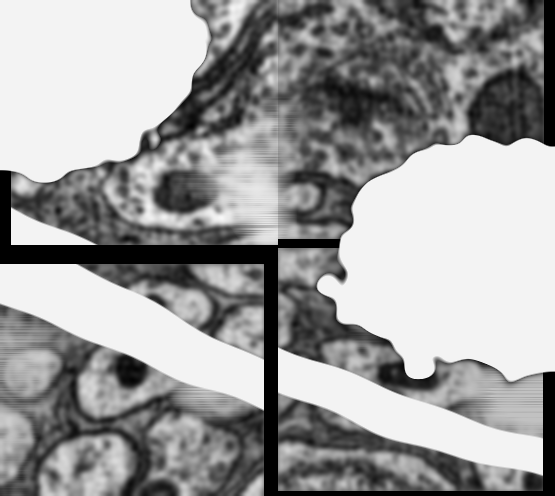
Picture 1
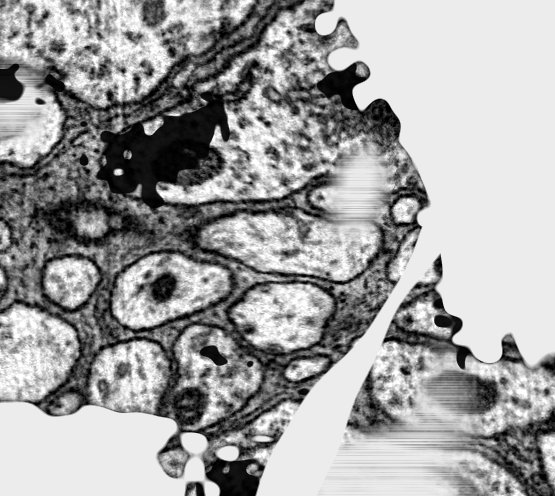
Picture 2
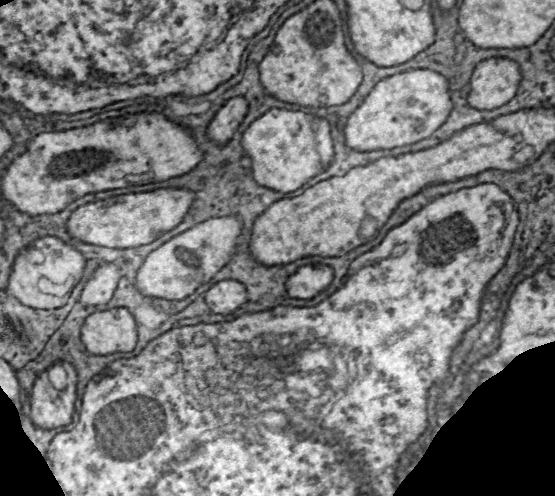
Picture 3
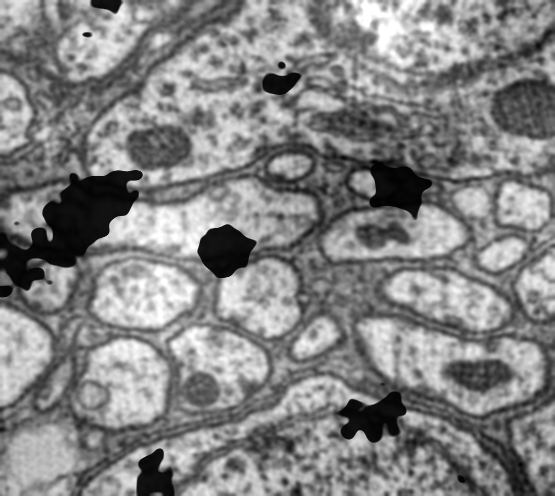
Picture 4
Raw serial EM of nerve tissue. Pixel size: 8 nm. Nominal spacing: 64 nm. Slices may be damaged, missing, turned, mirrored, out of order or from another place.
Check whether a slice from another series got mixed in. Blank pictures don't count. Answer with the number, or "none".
none

